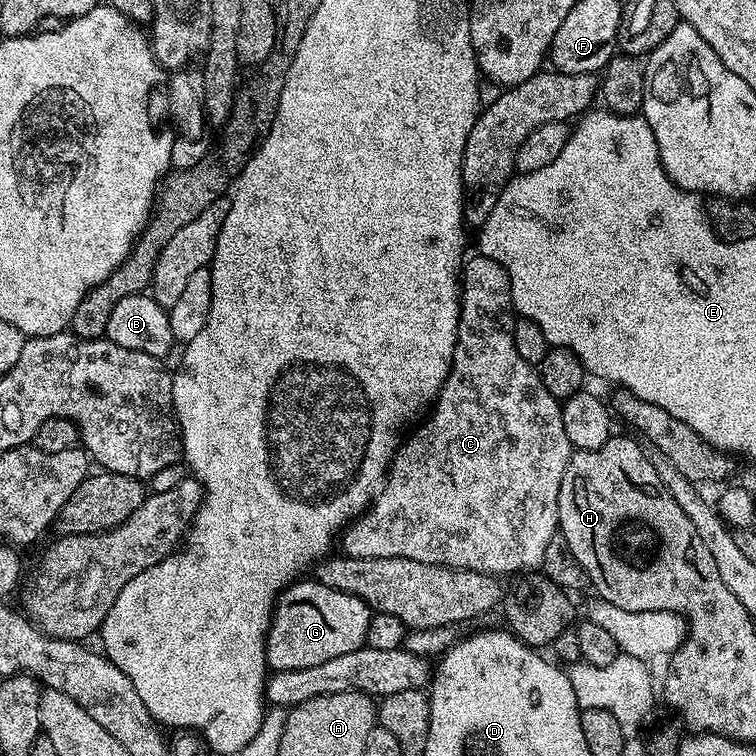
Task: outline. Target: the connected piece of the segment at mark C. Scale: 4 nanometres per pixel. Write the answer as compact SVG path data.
M479 254L473 255L472 260L469 259L462 269L462 287L460 290L460 321L458 322L458 334L456 335L456 349L452 355L452 365L448 371L446 382L442 386L440 395L437 396L435 404L432 405L430 411L427 413L424 425L413 434L412 437L405 439L400 447L396 449L395 456L392 457L392 464L388 467L388 474L383 484L380 486L380 491L376 493L376 497L372 499L371 504L344 529L342 533L342 544L344 540L344 548L342 548L343 555L353 556L354 558L410 558L418 562L426 562L427 564L442 564L446 568L465 568L471 572L482 572L485 576L494 576L497 578L504 578L507 572L516 572L515 574L524 574L529 570L539 569L542 562L542 554L546 554L546 546L550 542L550 538L558 535L560 527L560 515L558 514L558 494L562 486L562 478L566 474L566 466L572 461L573 446L570 438L566 438L566 430L562 427L562 404L561 401L554 398L554 394L550 394L550 390L546 390L546 386L542 386L542 378L539 371L533 365L526 362L526 358L522 358L522 354L518 354L518 350L514 350L514 334L512 333L512 326L514 323L514 309L512 306L512 291L510 290L510 278L508 272L498 262L494 262L490 258L481 256Z

